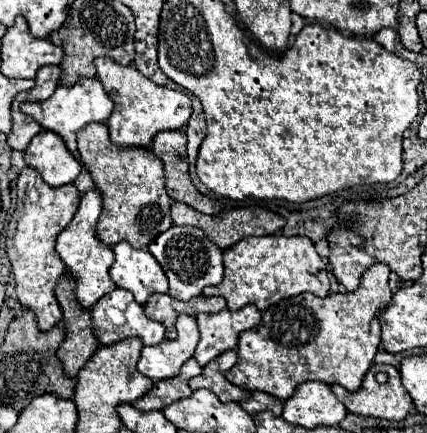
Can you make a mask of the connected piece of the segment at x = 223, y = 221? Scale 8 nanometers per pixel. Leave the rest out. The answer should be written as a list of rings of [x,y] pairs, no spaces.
[[[174,203],[170,209],[170,215],[172,215],[174,225],[194,225],[194,227],[202,229],[206,233],[206,237],[210,241],[214,241],[222,251],[226,251],[228,247],[236,245],[240,239],[250,237],[250,235],[278,235],[286,223],[280,215],[276,215],[264,207],[258,207],[258,205],[228,209],[228,211],[220,211],[218,215],[204,215],[184,203]]]

